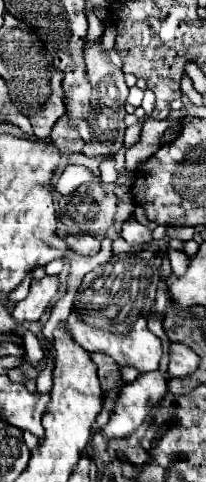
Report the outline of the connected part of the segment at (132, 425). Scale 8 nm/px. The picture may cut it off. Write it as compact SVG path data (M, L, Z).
M146 372L140 374L132 384L126 384L114 404L110 422L102 428L106 438L130 436L144 418L162 402L168 392L168 374Z

